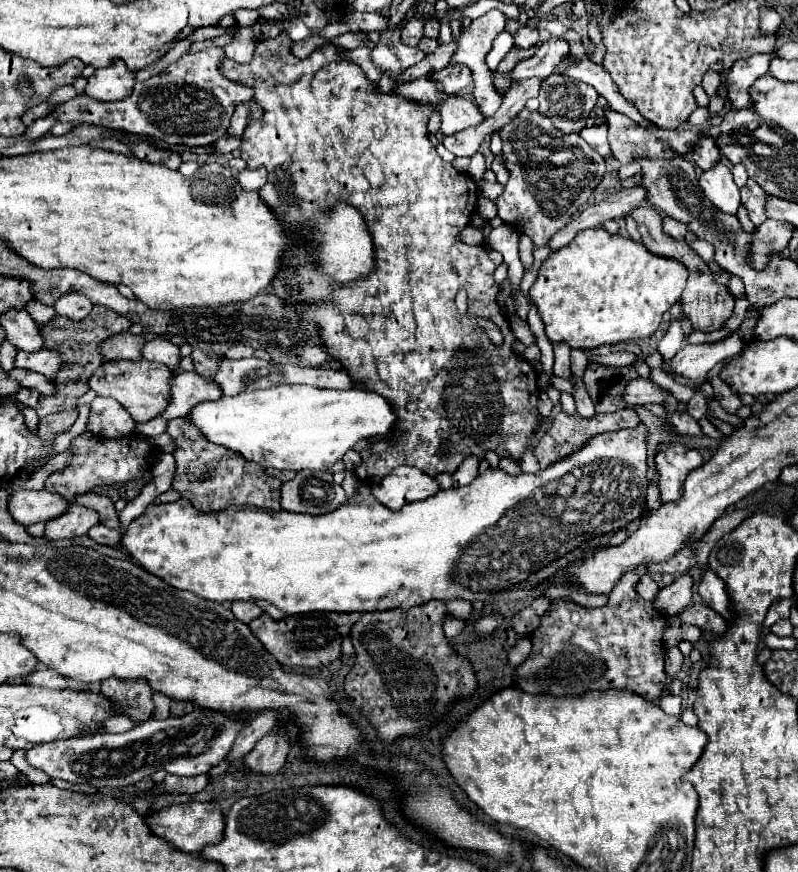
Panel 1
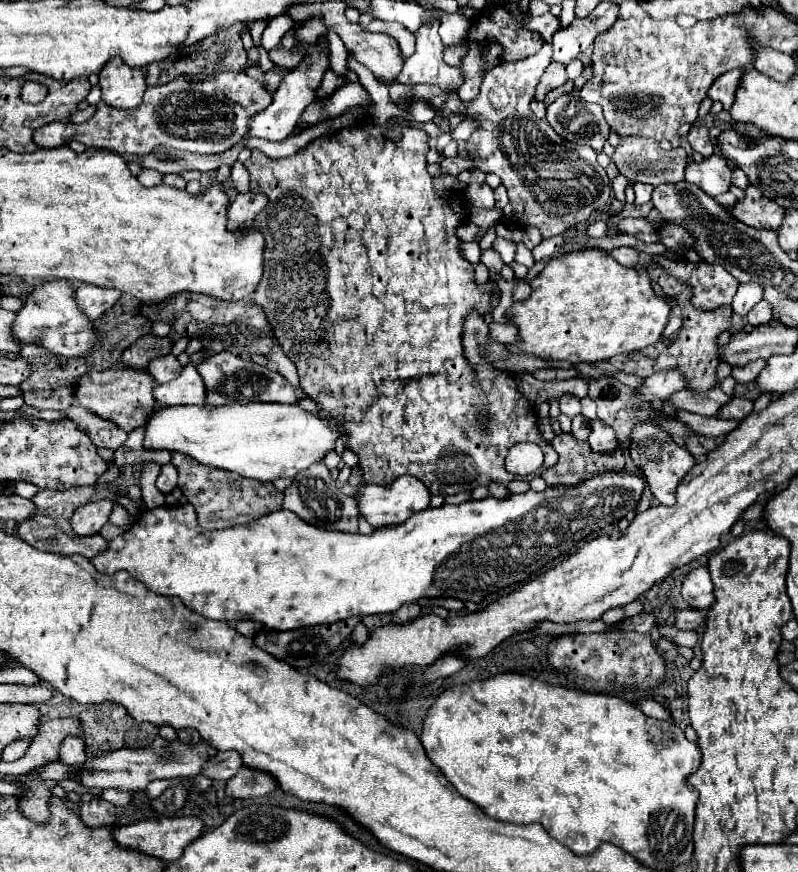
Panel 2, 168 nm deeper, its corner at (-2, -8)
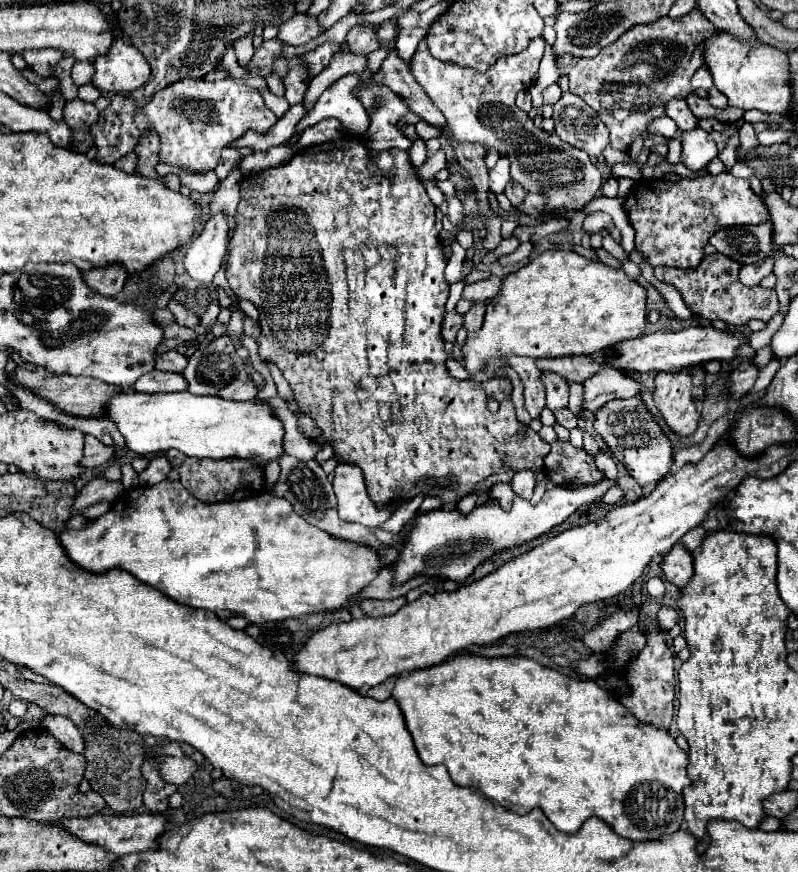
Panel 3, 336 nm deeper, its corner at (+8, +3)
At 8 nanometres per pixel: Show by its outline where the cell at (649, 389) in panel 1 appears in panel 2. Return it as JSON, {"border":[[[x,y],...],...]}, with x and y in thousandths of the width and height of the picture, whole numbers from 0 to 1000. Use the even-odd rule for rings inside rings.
{"border":[[[893,444],[891,448],[883,451],[868,451],[868,448],[848,448],[843,455],[838,455],[838,460],[848,467],[848,469],[858,469],[866,474],[876,474],[883,478],[896,478],[901,474],[901,469],[906,464],[911,464],[919,455],[909,453],[904,448],[904,444]]]}

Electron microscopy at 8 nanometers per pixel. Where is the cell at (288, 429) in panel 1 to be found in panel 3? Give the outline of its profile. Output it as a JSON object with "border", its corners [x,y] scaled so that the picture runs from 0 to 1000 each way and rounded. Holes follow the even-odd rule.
{"border":[[[154,450],[139,456],[134,466],[134,477],[147,484],[149,495],[154,498],[159,514],[164,514],[174,523],[207,518],[212,514],[227,516],[234,523],[244,525],[310,525],[320,530],[337,530],[347,528],[357,521],[355,514],[355,484],[342,475],[342,468],[327,459],[282,459],[274,454],[244,454],[239,450],[222,450],[222,452],[174,452],[174,450]]]}

